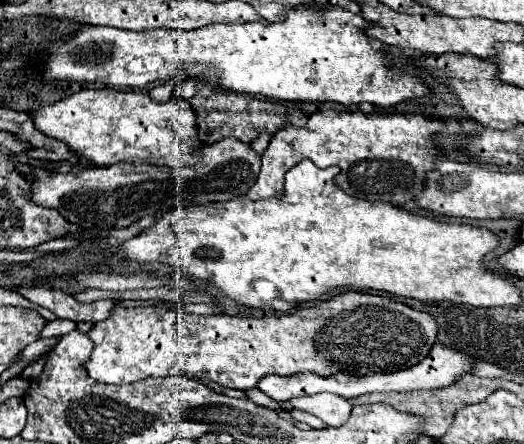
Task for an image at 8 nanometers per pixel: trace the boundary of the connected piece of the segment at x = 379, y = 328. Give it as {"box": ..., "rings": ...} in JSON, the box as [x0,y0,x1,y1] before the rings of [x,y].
{"box":[86,292,436,390],"rings":[[[344,292],[332,300],[298,308],[294,314],[264,318],[240,318],[228,314],[198,316],[166,306],[116,306],[112,316],[104,322],[98,322],[88,334],[94,342],[94,352],[86,362],[86,370],[98,382],[130,384],[148,376],[184,374],[188,378],[212,380],[224,388],[248,390],[256,388],[258,380],[266,374],[294,376],[300,372],[314,372],[320,376],[334,376],[336,372],[348,372],[354,376],[366,376],[372,372],[396,372],[400,368],[412,368],[424,360],[434,346],[436,320],[432,320],[428,312],[414,310],[390,296]]]}

